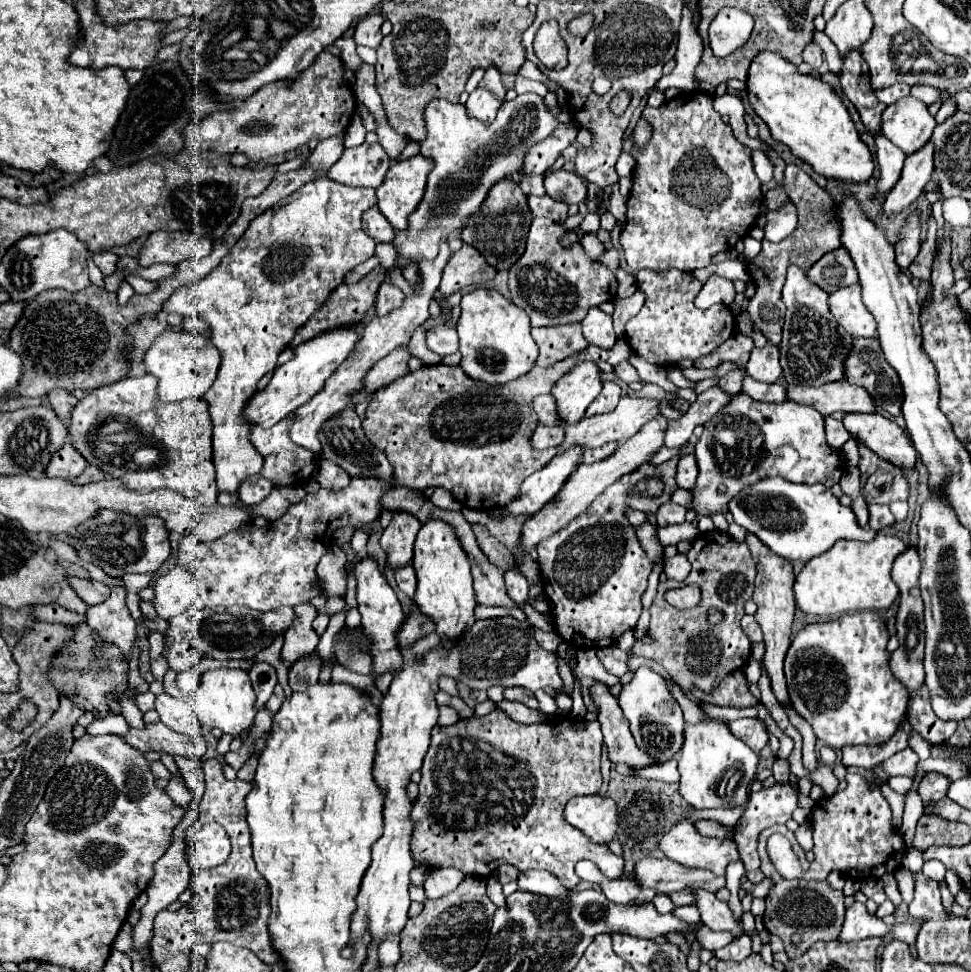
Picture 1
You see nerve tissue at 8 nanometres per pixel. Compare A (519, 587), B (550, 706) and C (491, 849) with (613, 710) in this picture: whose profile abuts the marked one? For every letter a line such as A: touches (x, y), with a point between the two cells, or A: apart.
A: apart
B: apart
C: touches (601, 731)

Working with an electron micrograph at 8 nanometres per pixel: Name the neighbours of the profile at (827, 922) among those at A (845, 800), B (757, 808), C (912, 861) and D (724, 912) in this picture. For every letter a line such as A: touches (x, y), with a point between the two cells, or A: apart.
A: touches (813, 879)
B: touches (760, 860)
C: apart
D: apart

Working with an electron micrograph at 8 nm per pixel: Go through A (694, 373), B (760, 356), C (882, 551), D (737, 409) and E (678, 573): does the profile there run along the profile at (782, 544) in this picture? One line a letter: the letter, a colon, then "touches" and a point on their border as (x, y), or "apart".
A: apart
B: apart
C: touches (839, 540)
D: touches (783, 479)
E: apart

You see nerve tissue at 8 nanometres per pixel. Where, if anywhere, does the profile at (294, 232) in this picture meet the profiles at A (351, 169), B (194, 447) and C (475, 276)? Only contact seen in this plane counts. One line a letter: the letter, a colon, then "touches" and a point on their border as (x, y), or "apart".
A: touches (348, 185)
B: touches (211, 443)
C: apart

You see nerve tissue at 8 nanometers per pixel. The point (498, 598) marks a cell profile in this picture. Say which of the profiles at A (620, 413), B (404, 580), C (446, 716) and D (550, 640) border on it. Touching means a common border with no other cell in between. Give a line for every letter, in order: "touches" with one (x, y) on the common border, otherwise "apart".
A: apart
B: apart
C: apart
D: apart

